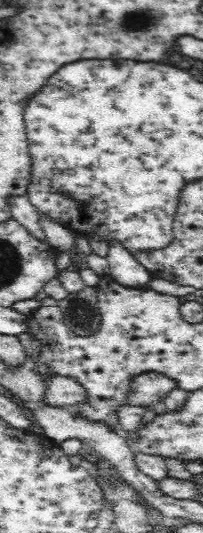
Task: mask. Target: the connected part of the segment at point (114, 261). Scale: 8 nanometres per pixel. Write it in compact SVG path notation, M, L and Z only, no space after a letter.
M109 245L107 253L110 274L120 285L132 288L144 288L150 281L150 272L136 261L134 254L126 249L120 249L120 245Z

